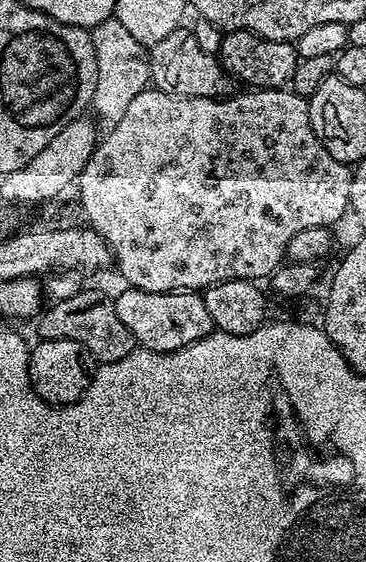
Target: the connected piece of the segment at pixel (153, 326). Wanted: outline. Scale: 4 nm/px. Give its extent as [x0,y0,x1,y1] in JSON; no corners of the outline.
[114,287,215,352]

